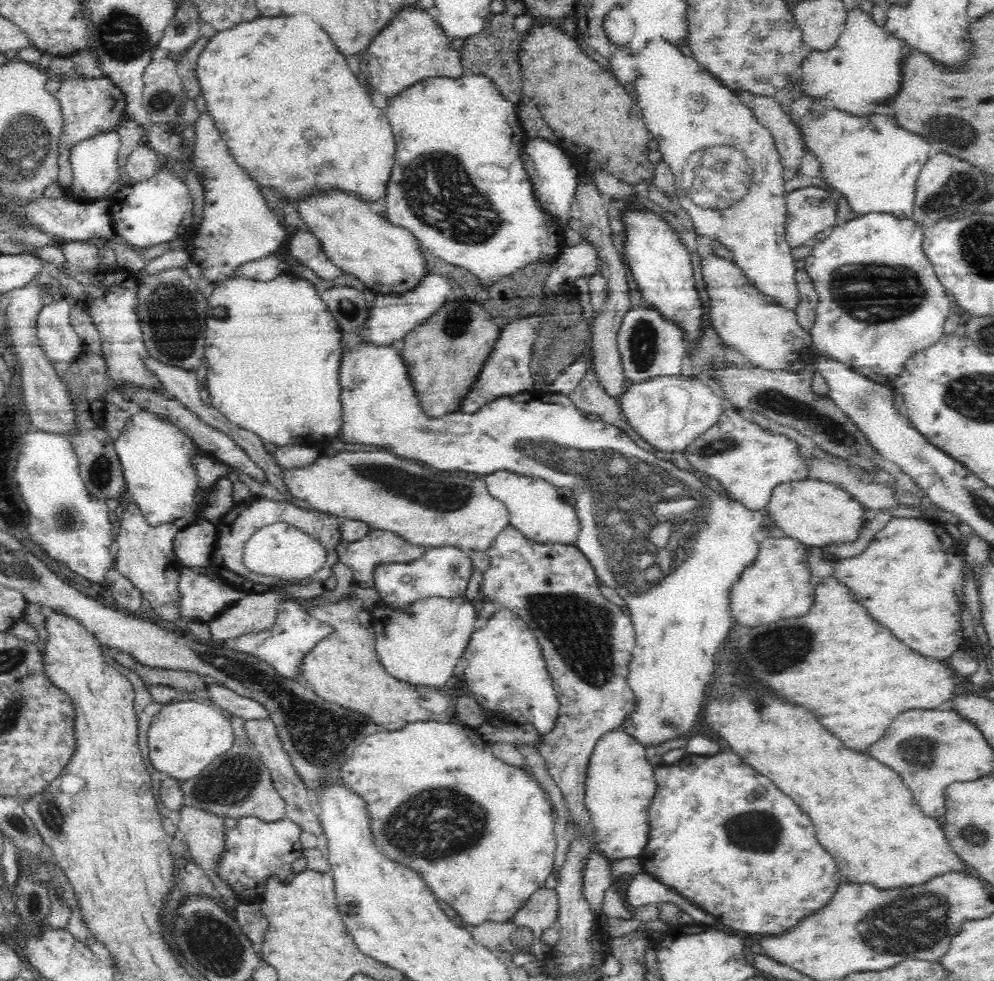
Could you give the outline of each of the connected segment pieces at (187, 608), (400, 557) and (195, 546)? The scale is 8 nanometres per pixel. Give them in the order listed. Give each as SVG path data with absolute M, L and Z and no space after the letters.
M192 568L181 569L178 593L180 600L176 600L176 615L189 625L209 623L222 610L246 595L236 587L229 586L227 582L221 579L212 580L196 573Z
M372 529L364 538L355 542L342 540L338 544L337 553L339 562L343 562L353 570L353 583L362 588L373 588L373 572L377 564L385 562L408 562L420 558L428 548L404 540L394 532Z
M194 518L187 527L175 536L174 551L183 566L209 566L218 538L214 523Z

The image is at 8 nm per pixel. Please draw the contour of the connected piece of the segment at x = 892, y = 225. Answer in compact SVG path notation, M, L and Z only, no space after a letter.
M872 212L872 214L866 214L866 216L857 216L856 220L850 220L845 225L835 225L830 229L826 240L813 241L811 244L813 245L813 250L810 256L804 260L806 262L805 272L810 276L818 295L817 319L811 332L814 348L818 350L818 354L846 364L852 371L868 377L874 382L890 386L901 375L908 359L911 359L917 352L934 346L940 341L940 338L943 338L944 322L946 322L948 312L950 312L950 300L946 296L946 290L938 282L935 270L928 257L924 256L924 250L922 250L922 228L914 220L906 220L906 218L900 220L900 218L896 218L896 216L888 214L888 212Z

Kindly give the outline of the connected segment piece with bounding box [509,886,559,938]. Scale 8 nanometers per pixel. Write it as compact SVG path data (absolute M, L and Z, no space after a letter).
M544 886L532 893L528 902L518 908L509 922L514 923L516 928L519 926L530 928L538 938L540 932L544 932L544 929L557 919L558 908L557 892Z

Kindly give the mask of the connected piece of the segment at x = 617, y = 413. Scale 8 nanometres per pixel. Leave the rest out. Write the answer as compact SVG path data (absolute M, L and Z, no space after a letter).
M595 369L586 373L582 382L572 391L569 398L583 414L596 414L600 416L600 421L613 424L626 431L630 438L634 440L634 443L638 444L641 448L652 452L654 456L668 460L676 465L676 456L680 456L678 453L656 450L654 446L648 444L648 442L630 426L630 423L628 423L624 415L622 415L619 400L610 398L608 394L604 392L604 389L598 385Z

